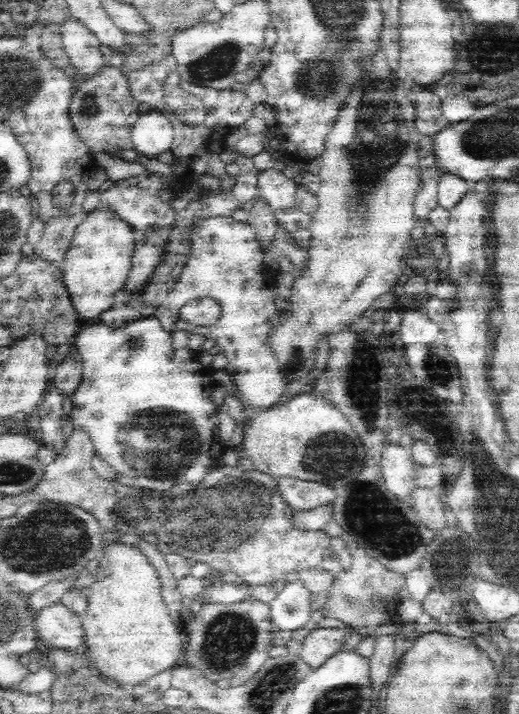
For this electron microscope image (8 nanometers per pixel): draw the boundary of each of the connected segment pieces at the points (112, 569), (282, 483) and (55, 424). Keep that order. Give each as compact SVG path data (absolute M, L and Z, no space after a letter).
M103 545L100 568L89 586L88 608L80 614L87 641L88 666L94 675L112 684L132 685L163 670L171 670L182 656L186 637L170 618L155 566L136 545Z
M294 477L275 478L278 493L292 511L308 511L332 506L337 498L330 485L300 480Z
M50 381L46 394L40 403L39 416L36 421L36 424L42 430L45 446L53 448L56 454L62 450L66 442L66 438L61 431L61 426L65 420L62 411L62 400L64 400L64 395Z

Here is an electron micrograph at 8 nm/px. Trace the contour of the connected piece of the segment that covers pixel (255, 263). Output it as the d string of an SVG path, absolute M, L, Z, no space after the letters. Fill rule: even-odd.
M214 215L205 219L196 219L189 228L191 228L191 233L189 234L188 260L182 269L178 282L174 284L170 296L154 311L153 316L161 322L162 328L165 328L166 332L173 333L185 330L216 340L215 344L220 346L221 352L224 353L224 356L227 356L226 372L228 372L234 386L237 386L237 393L234 397L242 402L244 414L248 415L244 420L248 422L256 415L284 401L298 388L282 374L269 345L269 332L276 326L276 322L279 323L278 318L281 315L281 310L276 309L274 305L274 295L276 294L275 272L268 270L263 264L264 250L257 241L254 229L246 220L236 221L230 215ZM208 297L218 301L220 309L222 309L216 324L198 326L182 320L182 317L180 317L182 307L192 300Z

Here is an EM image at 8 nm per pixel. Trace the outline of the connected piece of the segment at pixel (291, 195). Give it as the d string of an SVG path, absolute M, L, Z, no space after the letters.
M277 169L258 172L258 197L266 201L274 213L276 210L292 210L296 206L297 186L297 182Z

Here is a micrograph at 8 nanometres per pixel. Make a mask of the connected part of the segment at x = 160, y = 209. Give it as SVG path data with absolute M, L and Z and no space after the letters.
M148 172L118 181L101 194L102 204L100 206L112 209L116 215L122 217L122 221L130 224L134 231L134 242L145 237L145 234L152 229L160 229L165 233L166 228L172 224L175 210L170 206L174 196L168 203L158 200L162 182L161 174Z

